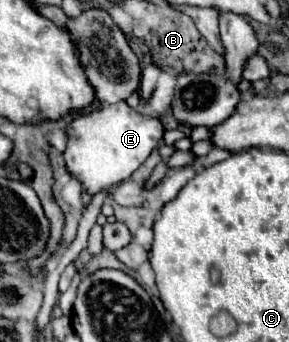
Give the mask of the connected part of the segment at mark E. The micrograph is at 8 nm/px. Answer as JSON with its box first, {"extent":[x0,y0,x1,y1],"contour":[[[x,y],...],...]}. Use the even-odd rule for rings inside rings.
{"extent":[63,100,165,196],"contour":[[[123,100],[99,106],[89,114],[79,114],[67,128],[67,148],[63,152],[67,172],[83,184],[83,190],[89,196],[93,196],[99,190],[129,180],[129,176],[157,148],[163,132],[165,130],[157,118],[139,114]]]}

